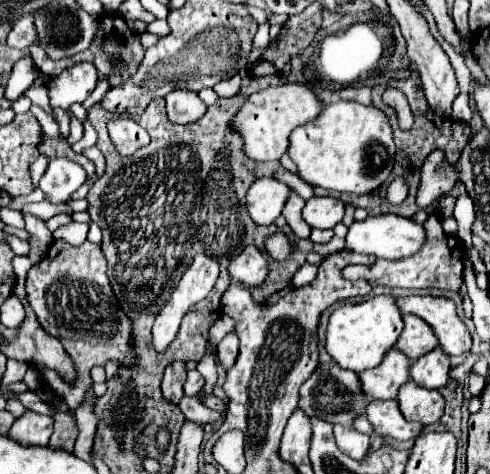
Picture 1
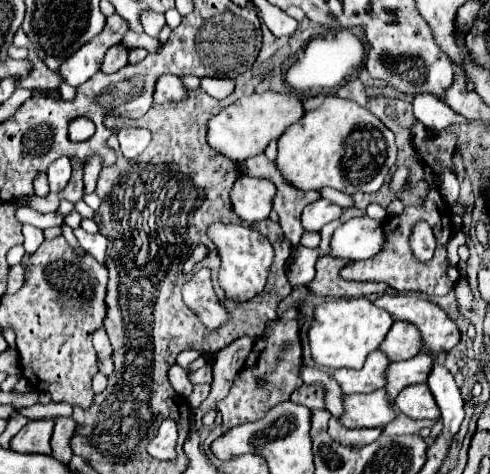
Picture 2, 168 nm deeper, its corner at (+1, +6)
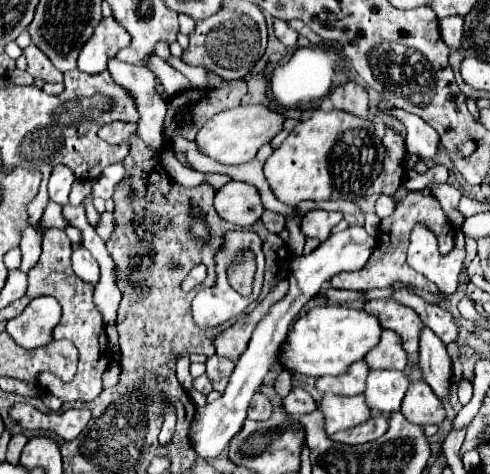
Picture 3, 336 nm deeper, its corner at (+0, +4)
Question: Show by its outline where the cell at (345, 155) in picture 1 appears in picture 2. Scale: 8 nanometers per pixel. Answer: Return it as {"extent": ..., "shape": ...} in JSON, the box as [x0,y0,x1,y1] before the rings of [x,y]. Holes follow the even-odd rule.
{"extent":[276,96,396,194],"shape":[[[326,96],[316,110],[288,126],[278,142],[276,168],[288,184],[304,192],[326,186],[344,194],[376,192],[396,162],[394,134],[370,110],[338,96]]]}

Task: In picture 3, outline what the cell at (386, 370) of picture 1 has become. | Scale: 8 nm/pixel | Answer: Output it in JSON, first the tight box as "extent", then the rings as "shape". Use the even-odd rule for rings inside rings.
{"extent":[317,360,369,396],"shape":[[[359,360],[355,364],[351,364],[347,374],[341,376],[323,376],[317,380],[317,388],[321,392],[333,392],[339,396],[355,396],[355,394],[363,394],[365,390],[365,380],[369,374],[369,366],[365,360]]]}

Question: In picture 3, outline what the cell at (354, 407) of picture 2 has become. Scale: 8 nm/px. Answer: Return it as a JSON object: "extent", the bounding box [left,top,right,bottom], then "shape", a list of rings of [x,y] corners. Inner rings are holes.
{"extent":[319,394,371,434],"shape":[[[325,394],[319,410],[325,414],[325,432],[333,434],[339,430],[347,430],[359,426],[371,418],[371,408],[367,406],[363,394],[347,398],[337,394]]]}

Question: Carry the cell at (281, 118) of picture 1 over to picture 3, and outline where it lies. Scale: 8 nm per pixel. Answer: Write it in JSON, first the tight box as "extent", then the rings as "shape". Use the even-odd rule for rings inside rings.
{"extent":[195,104,285,166],"shape":[[[241,104],[237,108],[223,110],[215,114],[211,120],[207,120],[205,126],[199,130],[195,142],[203,154],[215,158],[217,162],[239,166],[251,162],[257,150],[283,130],[283,124],[285,116],[281,112],[267,108],[265,104]]]}

